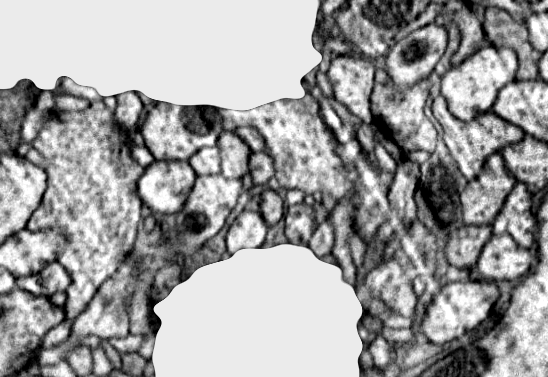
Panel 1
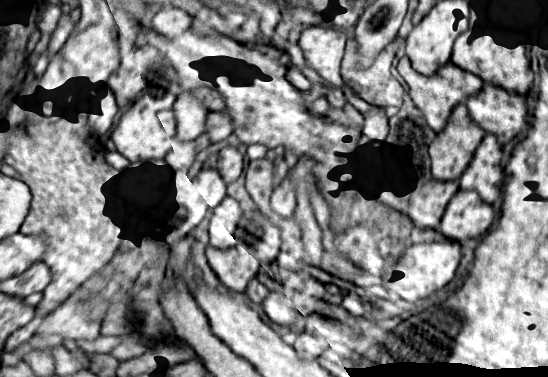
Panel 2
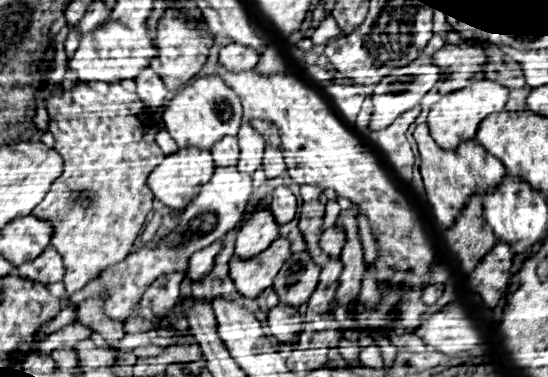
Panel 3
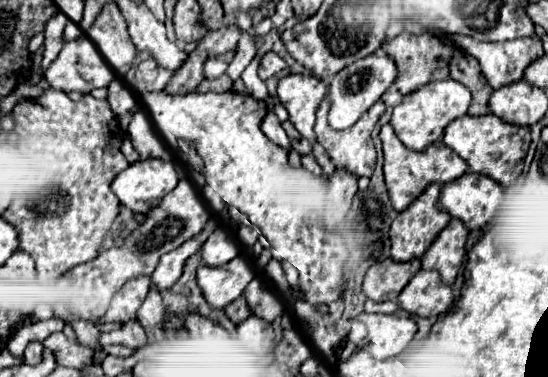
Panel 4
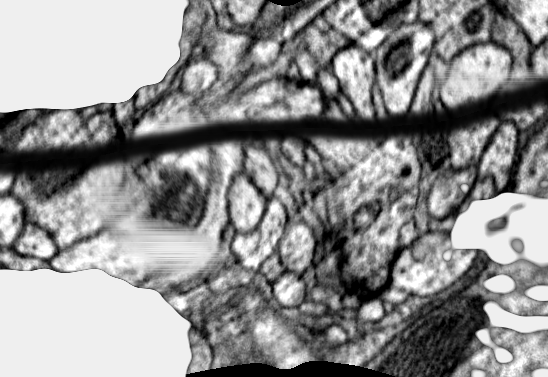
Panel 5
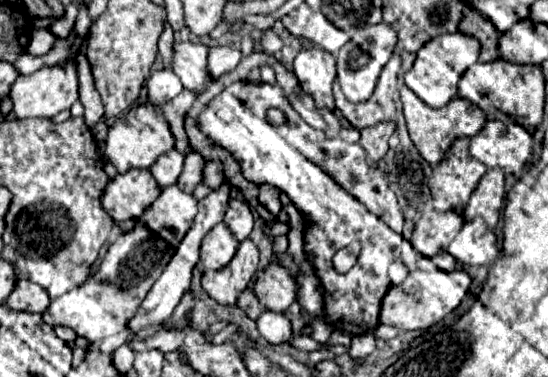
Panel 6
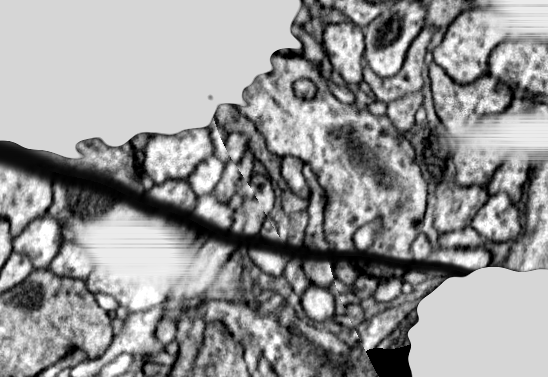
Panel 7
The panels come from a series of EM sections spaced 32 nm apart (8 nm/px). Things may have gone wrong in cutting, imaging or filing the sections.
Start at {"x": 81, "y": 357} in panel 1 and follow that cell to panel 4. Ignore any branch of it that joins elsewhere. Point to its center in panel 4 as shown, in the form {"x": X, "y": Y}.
{"x": 34, "y": 353}

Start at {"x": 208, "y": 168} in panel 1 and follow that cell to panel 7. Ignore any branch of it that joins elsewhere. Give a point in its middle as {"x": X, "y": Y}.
{"x": 203, "y": 180}

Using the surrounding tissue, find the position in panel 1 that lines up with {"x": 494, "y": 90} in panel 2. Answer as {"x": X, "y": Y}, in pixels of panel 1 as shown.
{"x": 533, "y": 142}

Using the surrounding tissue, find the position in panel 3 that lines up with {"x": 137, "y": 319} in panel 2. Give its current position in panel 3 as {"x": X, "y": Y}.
{"x": 156, "y": 319}

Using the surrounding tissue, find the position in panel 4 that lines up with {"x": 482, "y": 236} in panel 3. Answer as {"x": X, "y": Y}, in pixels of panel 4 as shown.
{"x": 438, "y": 214}

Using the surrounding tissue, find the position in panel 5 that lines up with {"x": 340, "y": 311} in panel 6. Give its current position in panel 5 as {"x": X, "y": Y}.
{"x": 352, "y": 273}

